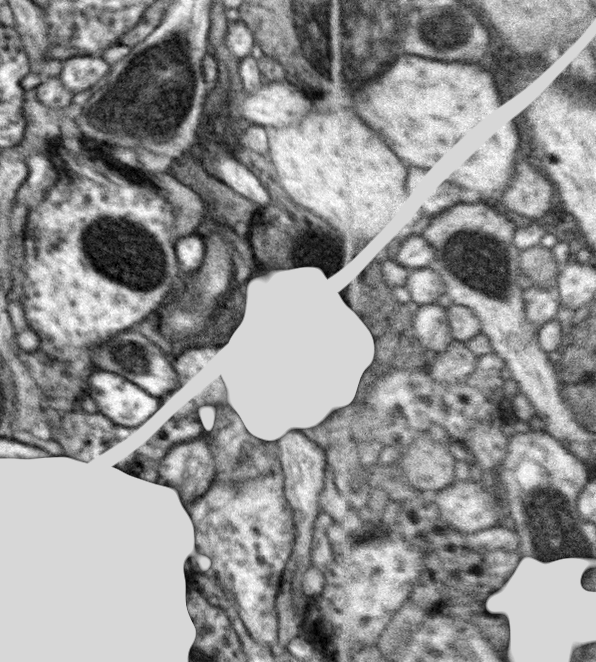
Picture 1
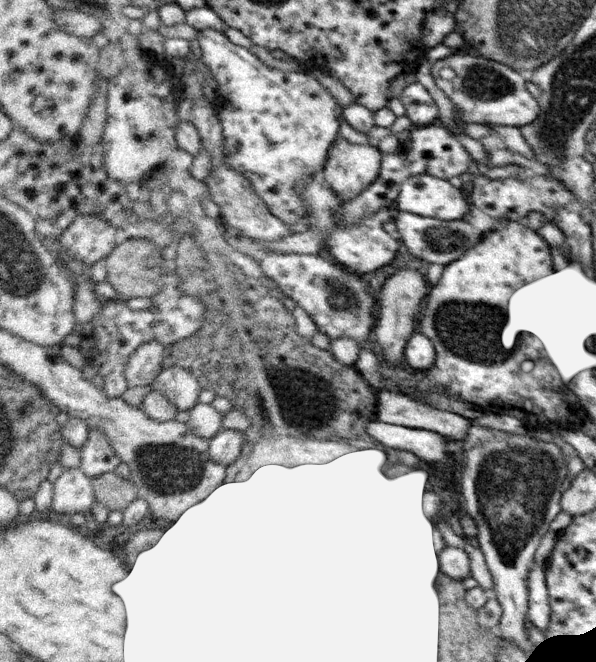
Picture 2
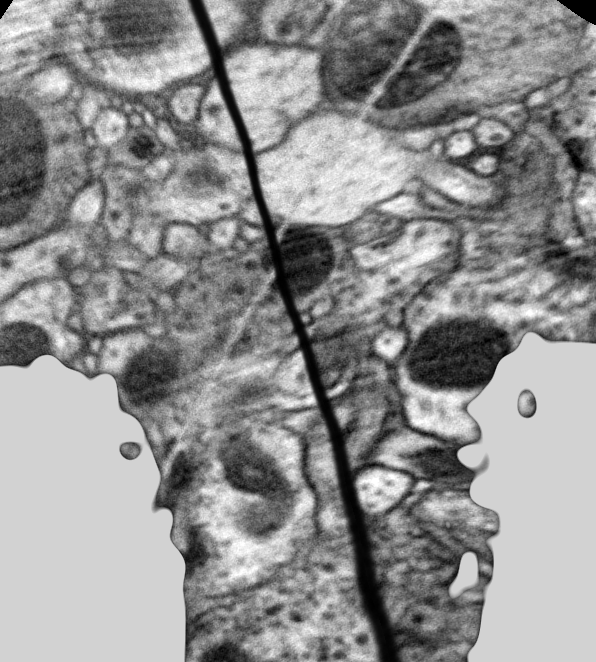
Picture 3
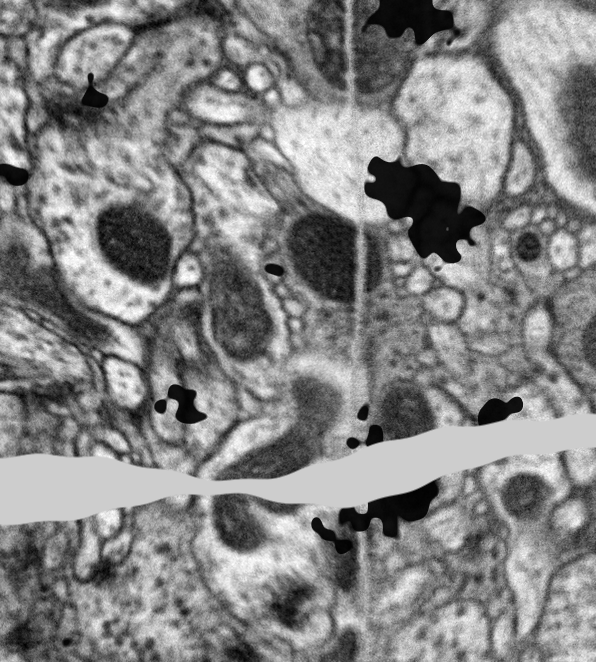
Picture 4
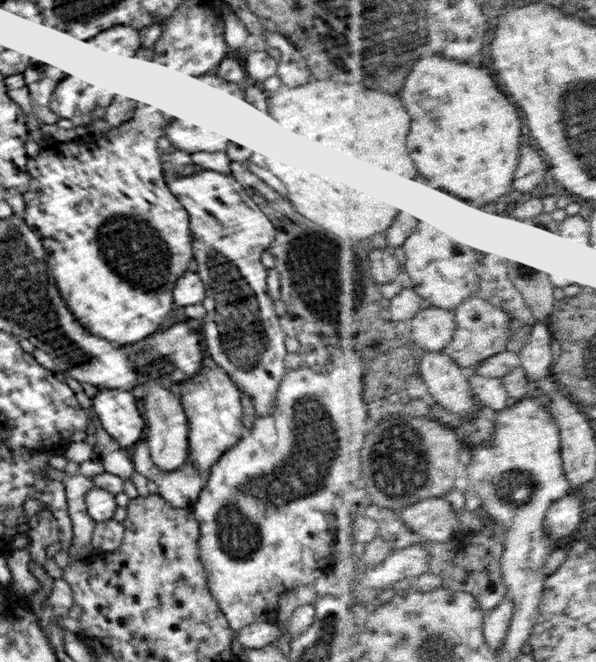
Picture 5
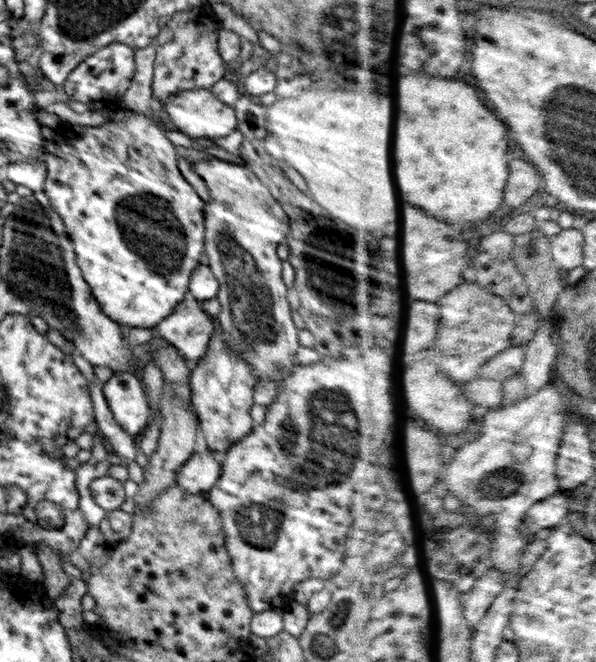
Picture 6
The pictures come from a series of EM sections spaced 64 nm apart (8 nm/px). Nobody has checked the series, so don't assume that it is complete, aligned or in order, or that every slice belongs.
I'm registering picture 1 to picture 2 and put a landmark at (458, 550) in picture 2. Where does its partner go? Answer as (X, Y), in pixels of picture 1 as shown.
(230, 49)

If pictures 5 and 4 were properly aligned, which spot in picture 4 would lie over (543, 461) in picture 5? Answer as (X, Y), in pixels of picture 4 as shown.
(547, 469)

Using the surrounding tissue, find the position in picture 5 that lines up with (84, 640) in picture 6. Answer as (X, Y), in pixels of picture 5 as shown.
(77, 651)

